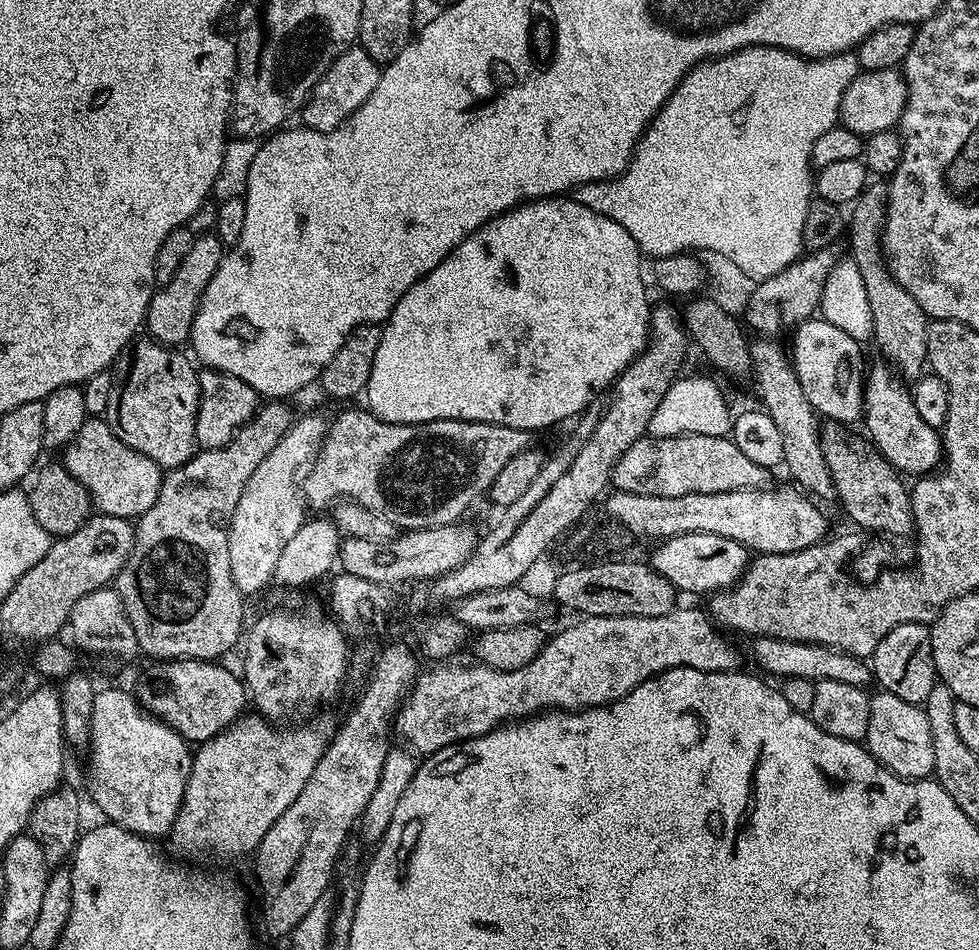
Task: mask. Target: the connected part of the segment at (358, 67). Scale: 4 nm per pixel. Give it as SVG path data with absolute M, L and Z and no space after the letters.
M359 46L347 48L322 74L322 78L305 100L302 109L303 127L313 128L319 132L329 132L346 122L370 94L374 94L374 86L378 86L378 78L382 71L381 65L366 50Z

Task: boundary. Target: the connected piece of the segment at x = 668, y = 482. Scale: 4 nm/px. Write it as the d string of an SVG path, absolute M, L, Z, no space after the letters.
M684 435L676 437L644 436L626 450L612 470L611 483L630 494L674 496L718 494L743 488L763 489L769 482L769 469L746 458L739 444L728 436Z

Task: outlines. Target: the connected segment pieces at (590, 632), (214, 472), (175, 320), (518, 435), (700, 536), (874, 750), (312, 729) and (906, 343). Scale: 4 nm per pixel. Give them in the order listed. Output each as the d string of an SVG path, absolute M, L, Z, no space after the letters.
M677 606L673 608L670 614L662 614L662 618L634 618L633 616L584 616L577 624L572 624L569 628L564 628L556 637L549 639L545 643L544 649L538 654L538 658L534 658L534 662L526 662L526 666L520 667L518 670L494 670L487 668L484 664L473 663L473 668L444 668L448 666L436 666L432 673L421 671L417 675L416 683L412 686L412 691L404 697L404 703L400 705L395 717L394 728L400 736L405 740L407 747L416 754L431 754L442 750L451 744L461 744L463 740L472 740L476 736L484 736L488 732L493 732L495 728L501 727L509 722L519 722L525 718L539 716L549 710L563 710L566 712L575 712L591 708L593 706L603 706L612 704L616 700L627 694L630 690L634 690L642 682L649 680L651 676L656 676L659 672L669 672L671 668L693 668L694 670L702 670L703 672L731 672L737 667L736 664L736 648L727 640L725 633L710 619L707 611L696 608L683 608Z
M264 402L256 409L256 415L248 420L243 428L233 436L232 441L221 448L210 448L207 450L197 451L184 463L181 468L173 468L165 475L158 498L154 502L154 506L150 506L150 510L146 510L146 514L142 514L134 524L134 543L132 552L128 556L127 562L122 566L122 570L117 574L114 587L116 593L122 598L126 614L130 618L130 626L134 626L134 634L136 635L136 646L141 653L145 652L148 656L157 656L155 659L160 662L170 660L206 660L215 661L217 658L224 658L228 651L236 644L236 639L241 639L242 633L246 628L246 620L244 624L244 600L245 597L234 586L234 578L230 570L230 550L228 549L228 529L222 526L216 520L227 521L234 514L234 510L238 506L238 498L242 498L242 490L246 490L246 482L250 482L250 474L254 474L254 470L258 466L258 462L262 462L262 458L266 458L266 454L270 454L270 450L274 450L274 446L278 446L278 442L288 432L294 423L294 415L287 408L284 402Z
M215 234L197 235L193 239L190 254L182 258L182 266L178 266L174 278L170 278L170 282L166 282L159 290L152 293L146 317L146 332L148 328L147 335L151 339L159 340L161 344L169 346L180 346L183 340L185 343L189 339L196 308L200 304L206 286L210 286L210 278L214 278L225 251L226 245Z
M352 408L349 412L342 413L336 421L334 419L331 421L330 431L324 437L324 445L320 447L320 453L316 455L315 460L310 465L310 471L302 480L304 498L311 507L313 504L316 508L326 507L325 509L327 509L333 502L353 500L356 504L370 509L371 512L376 512L379 516L390 518L392 523L400 530L437 528L443 524L455 524L463 517L460 515L480 495L483 497L489 491L489 488L495 478L498 477L499 472L506 465L506 462L509 462L510 458L514 458L519 452L526 451L530 448L530 442L528 442L529 433L522 428L511 428L510 426L502 426L501 424L483 424L482 422L474 422L473 420L431 420L429 424L391 424L385 420L379 420L371 410L363 411L359 412L358 409Z
M688 533L661 539L652 552L650 566L662 578L666 578L681 593L705 592L711 594L730 588L740 581L740 575L748 569L750 552L738 542L718 534Z
M880 690L870 699L870 726L866 747L873 758L904 780L927 780L935 773L934 738L930 738L930 722L919 704L902 702L894 694Z
M245 714L240 719L235 720L226 731L203 741L193 751L192 770L188 775L184 805L180 808L180 814L173 822L170 833L172 848L178 855L213 856L216 860L236 860L239 856L251 857L255 853L256 847L262 842L262 838L266 838L266 830L270 830L270 826L274 826L274 822L278 822L278 818L282 818L282 814L286 814L286 809L294 803L294 798L298 798L298 794L302 794L302 786L306 786L306 782L310 782L310 774L314 774L314 766L318 766L322 754L328 749L330 743L330 728L328 732L328 728L324 724L304 724L301 728L284 727L288 726L277 726L273 721L265 720L259 714Z
M872 182L865 188L864 193L851 205L850 219L846 224L846 241L852 247L850 259L858 266L858 274L862 274L862 282L866 282L866 296L870 298L870 312L872 314L872 334L874 344L880 347L885 361L905 381L912 382L925 371L928 363L928 326L929 318L898 286L887 268L884 259L882 243L882 229L884 217L888 214L888 186L884 182Z

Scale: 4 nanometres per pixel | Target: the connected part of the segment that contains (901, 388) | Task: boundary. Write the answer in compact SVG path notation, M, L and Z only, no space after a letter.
M869 363L864 378L862 424L868 427L867 439L901 474L909 472L912 478L919 478L937 471L941 467L944 455L941 433L922 422L918 410L914 410L909 385L887 363L879 363Z

